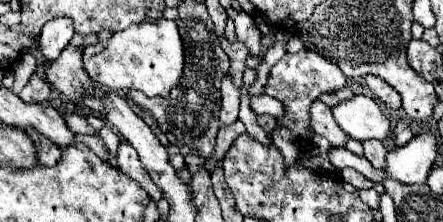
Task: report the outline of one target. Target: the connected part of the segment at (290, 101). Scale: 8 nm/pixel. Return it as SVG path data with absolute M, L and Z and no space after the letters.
M299 51L295 55L285 53L269 71L269 79L265 85L265 93L279 99L285 113L283 117L277 119L277 127L285 127L291 131L291 141L295 143L309 143L313 137L313 131L309 127L311 115L309 115L309 107L311 103L321 95L321 93L335 93L339 89L343 89L345 83L345 75L343 71L339 71L339 67L335 67L333 63L329 63L329 59L323 59L321 55L315 55L313 51Z

